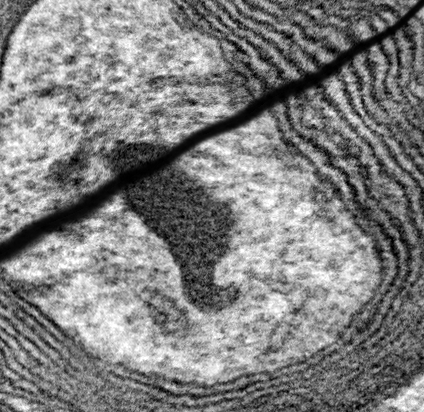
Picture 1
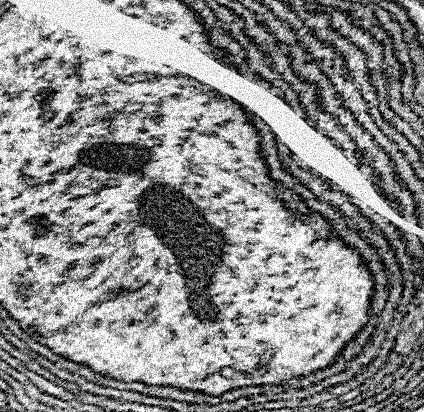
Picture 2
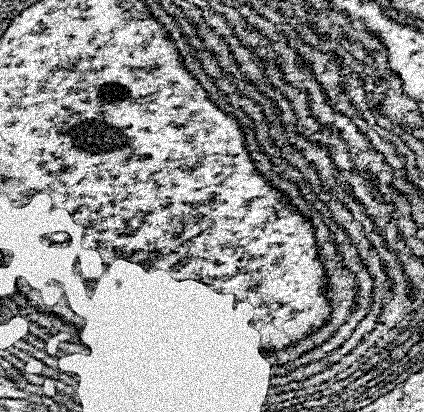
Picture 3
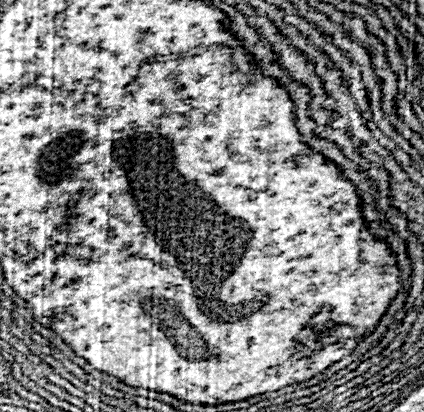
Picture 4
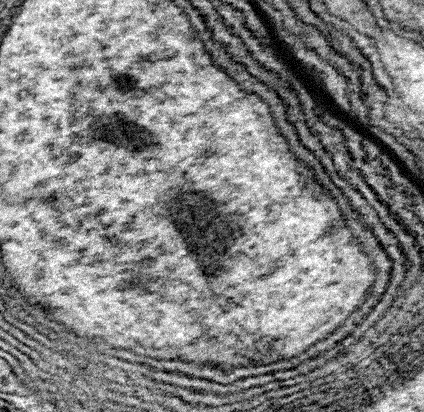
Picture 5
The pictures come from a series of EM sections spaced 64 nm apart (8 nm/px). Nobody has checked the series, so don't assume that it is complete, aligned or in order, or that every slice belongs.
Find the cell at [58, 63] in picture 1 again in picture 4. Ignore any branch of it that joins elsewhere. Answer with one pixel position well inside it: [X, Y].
[111, 188]

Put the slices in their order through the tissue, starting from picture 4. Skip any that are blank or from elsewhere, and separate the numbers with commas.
4, 1, 2, 5, 3

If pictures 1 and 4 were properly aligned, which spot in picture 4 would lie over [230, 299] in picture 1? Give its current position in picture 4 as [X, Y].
[238, 315]

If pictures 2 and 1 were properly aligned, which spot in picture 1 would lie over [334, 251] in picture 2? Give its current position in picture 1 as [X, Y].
[332, 234]

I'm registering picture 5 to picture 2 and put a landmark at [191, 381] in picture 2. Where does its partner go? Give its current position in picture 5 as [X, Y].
[199, 368]

